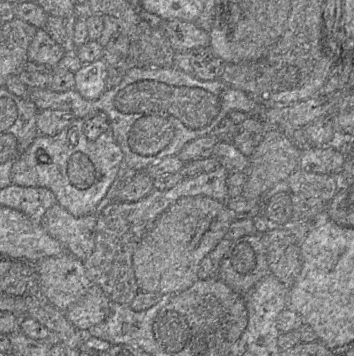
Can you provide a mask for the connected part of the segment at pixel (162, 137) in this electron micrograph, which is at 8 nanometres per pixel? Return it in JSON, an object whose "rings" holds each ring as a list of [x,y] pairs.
{"rings":[[[129,66],[129,70],[126,72],[123,80],[116,86],[113,88],[107,88],[104,93],[97,99],[94,100],[87,100],[85,98],[83,98],[75,89],[71,89],[69,91],[66,92],[55,92],[53,90],[51,90],[50,88],[31,88],[28,91],[28,95],[27,95],[27,99],[29,99],[32,103],[34,103],[34,105],[36,105],[36,107],[39,110],[45,110],[45,109],[52,109],[52,110],[62,110],[65,112],[70,112],[71,114],[73,114],[74,116],[76,116],[77,118],[83,118],[87,115],[90,115],[92,113],[102,113],[104,114],[107,119],[109,120],[111,127],[112,127],[112,131],[113,131],[113,136],[114,139],[116,141],[116,143],[118,144],[118,146],[120,147],[120,149],[123,152],[123,156],[124,156],[124,169],[126,169],[128,172],[141,172],[144,171],[147,167],[149,167],[150,165],[152,165],[153,163],[159,162],[162,159],[169,157],[169,156],[176,156],[178,155],[178,153],[181,151],[181,149],[184,147],[184,145],[194,139],[197,139],[199,137],[208,135],[210,133],[213,133],[213,131],[215,130],[215,128],[218,126],[218,124],[221,122],[221,120],[225,117],[227,117],[229,115],[229,113],[231,111],[234,110],[239,110],[242,111],[244,113],[247,113],[249,116],[255,116],[258,117],[260,119],[262,119],[262,109],[267,109],[267,108],[263,108],[262,106],[260,106],[250,95],[248,95],[246,92],[240,90],[240,89],[236,89],[228,84],[226,84],[225,82],[223,82],[221,79],[216,79],[216,80],[199,80],[197,79],[193,74],[187,74],[185,72],[183,72],[181,69],[178,69],[176,67],[171,67],[171,68],[141,68],[141,67],[137,67],[137,66]]]}

